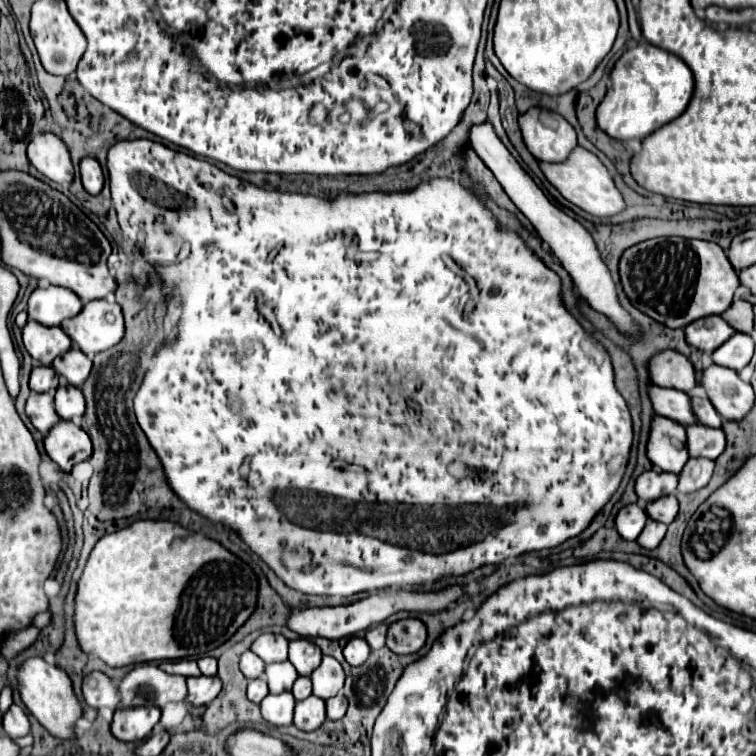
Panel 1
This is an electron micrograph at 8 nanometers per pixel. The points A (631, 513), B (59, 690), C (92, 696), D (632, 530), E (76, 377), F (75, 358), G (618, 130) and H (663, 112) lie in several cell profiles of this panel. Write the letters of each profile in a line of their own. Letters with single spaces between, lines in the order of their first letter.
A D
B
C
E F
G H

